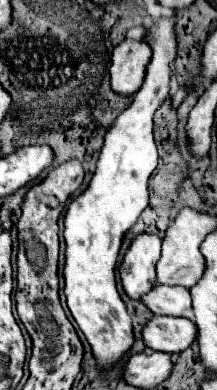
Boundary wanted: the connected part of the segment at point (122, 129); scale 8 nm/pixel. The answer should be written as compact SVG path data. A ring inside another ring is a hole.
M175 16L157 20L149 32L147 42L153 48L151 64L147 66L145 82L131 98L127 110L123 110L113 122L105 136L105 144L97 162L97 170L87 186L87 190L73 198L65 214L65 298L71 316L85 334L97 368L105 374L109 372L133 346L131 318L125 304L117 292L115 266L121 250L125 232L137 222L139 214L149 202L147 180L157 168L157 146L153 140L153 112L169 94L171 62L175 60Z

